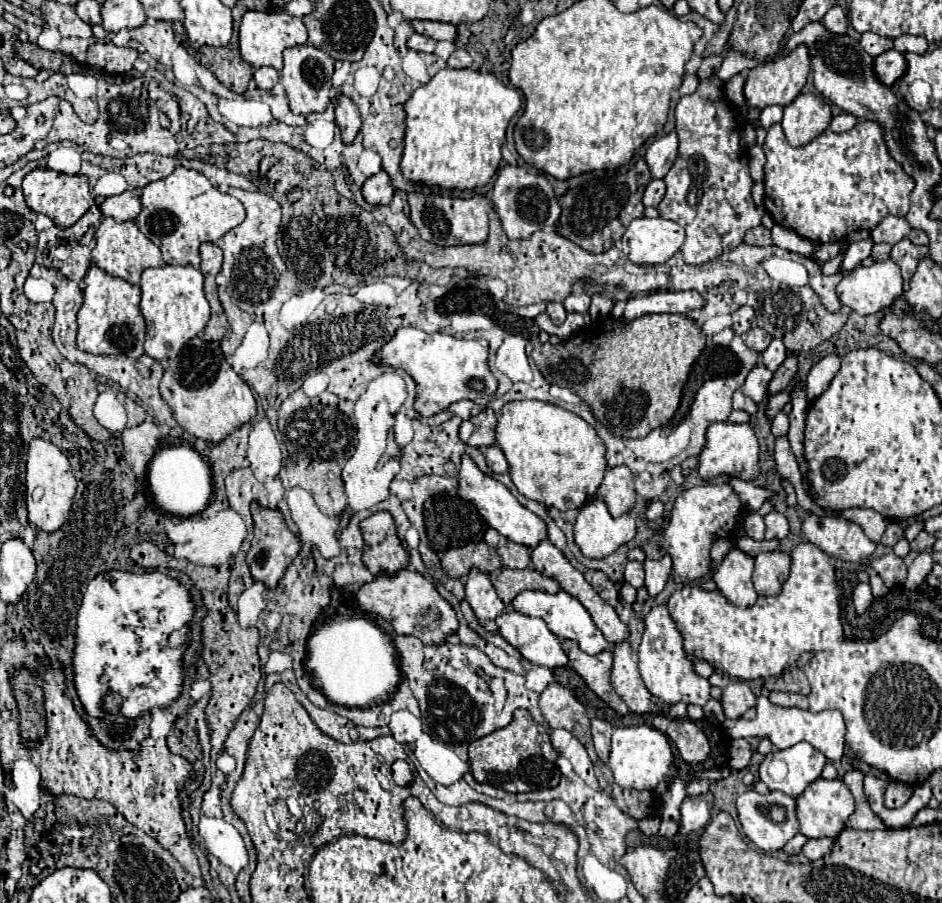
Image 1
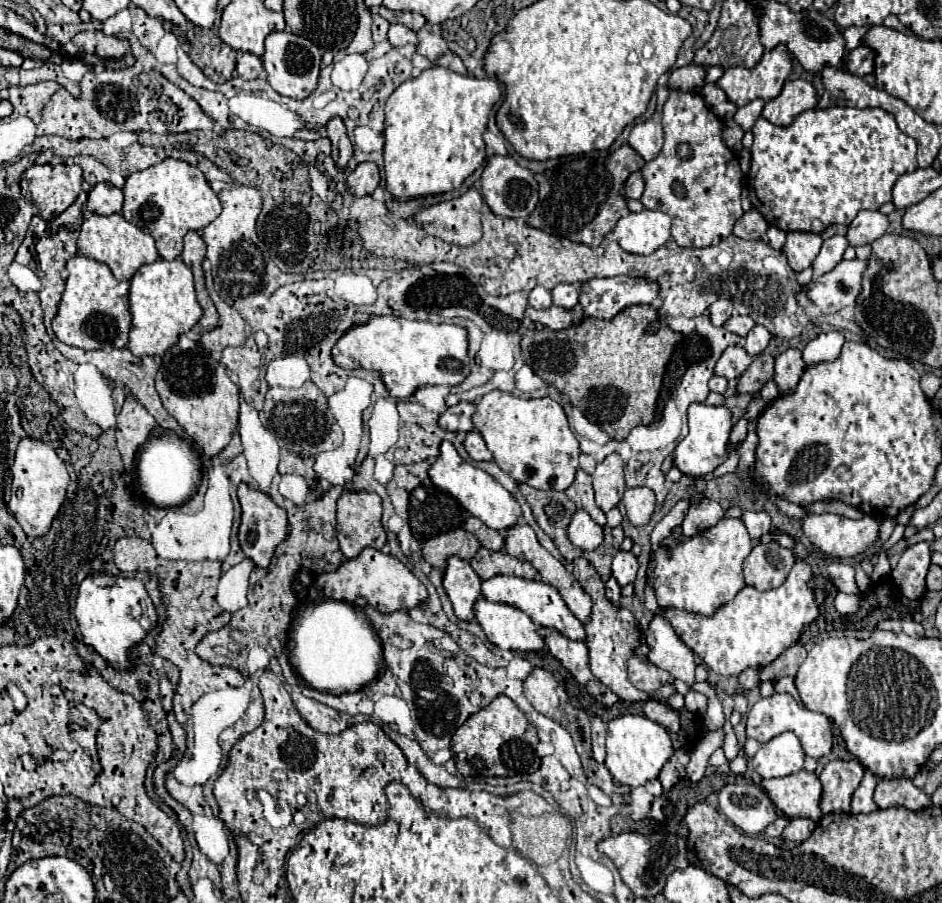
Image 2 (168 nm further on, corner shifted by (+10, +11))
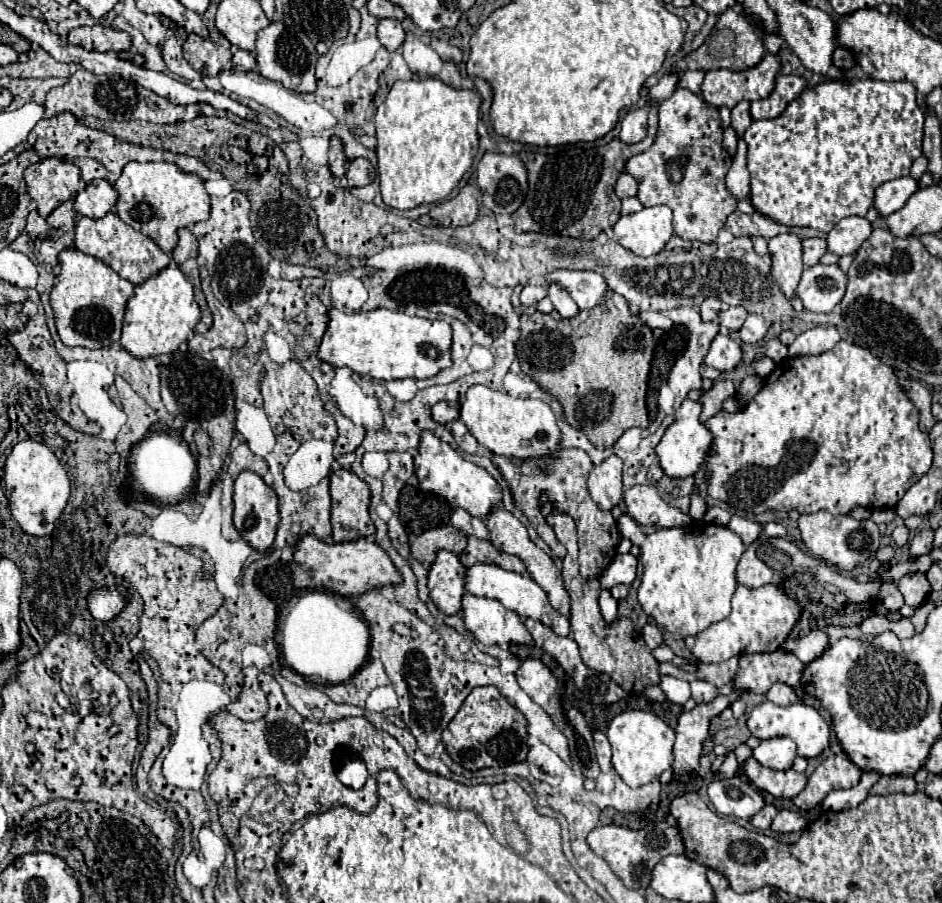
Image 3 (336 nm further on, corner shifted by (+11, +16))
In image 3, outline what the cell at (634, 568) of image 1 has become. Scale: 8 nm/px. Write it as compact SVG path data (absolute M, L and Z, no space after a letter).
M618 554L599 578L601 589L611 589L616 584L632 584L636 578L638 560L632 554Z

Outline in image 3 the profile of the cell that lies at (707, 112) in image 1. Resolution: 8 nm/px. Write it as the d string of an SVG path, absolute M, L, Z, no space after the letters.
M678 88L668 100L660 102L658 118L660 118L660 126L658 126L658 134L656 134L654 144L646 152L632 156L626 162L626 172L632 174L638 182L638 196L636 198L644 206L664 204L664 206L672 208L674 232L680 238L698 240L704 244L714 244L718 230L726 224L728 216L738 206L738 200L728 192L728 186L724 180L726 172L732 164L732 158L722 148L722 124L720 124L718 110L714 106L710 106L702 96L698 96L686 88Z

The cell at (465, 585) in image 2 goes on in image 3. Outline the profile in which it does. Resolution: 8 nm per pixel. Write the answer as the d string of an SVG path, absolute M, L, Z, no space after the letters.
M440 550L436 562L430 568L428 588L434 604L444 614L462 612L464 576L466 576L466 566L460 564L460 558L452 552Z

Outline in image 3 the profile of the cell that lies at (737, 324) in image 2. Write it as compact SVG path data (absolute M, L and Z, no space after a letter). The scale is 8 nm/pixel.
M728 306L720 312L718 322L722 330L740 330L746 318L748 318L748 310L744 306Z

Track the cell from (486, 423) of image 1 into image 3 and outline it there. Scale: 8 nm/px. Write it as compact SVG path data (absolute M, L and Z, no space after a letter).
M438 402L432 406L432 418L438 424L450 424L460 416L460 404L458 402Z

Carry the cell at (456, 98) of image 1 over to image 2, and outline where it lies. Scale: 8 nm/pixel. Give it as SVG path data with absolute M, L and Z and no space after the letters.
M431 67L423 71L419 77L401 83L385 103L385 181L387 191L397 201L407 201L409 197L427 197L449 193L459 189L463 181L483 163L485 159L485 143L483 131L487 129L487 117L491 107L499 101L501 89L495 79L475 79L457 75L445 67Z

